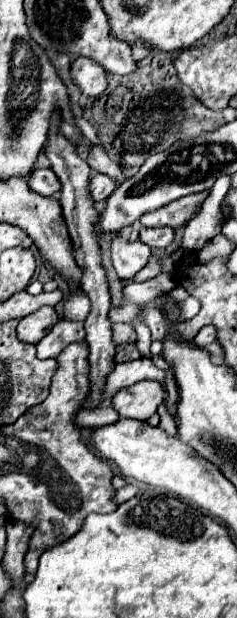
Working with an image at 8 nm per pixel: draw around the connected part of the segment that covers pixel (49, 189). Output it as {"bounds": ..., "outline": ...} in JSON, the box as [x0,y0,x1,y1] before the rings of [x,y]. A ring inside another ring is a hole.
{"bounds":[27,169,61,197],"outline":[[[35,169],[27,183],[35,193],[43,197],[53,197],[55,193],[61,191],[61,181],[51,169]]]}

